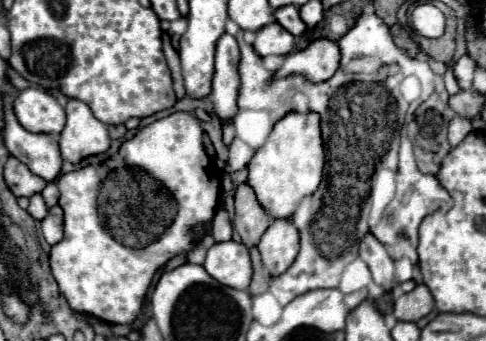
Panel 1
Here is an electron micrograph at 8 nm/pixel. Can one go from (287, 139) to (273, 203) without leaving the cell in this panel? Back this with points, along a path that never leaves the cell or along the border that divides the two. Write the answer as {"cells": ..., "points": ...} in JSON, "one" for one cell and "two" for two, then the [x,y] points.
{"cells":"one","points":[[287,173]]}

